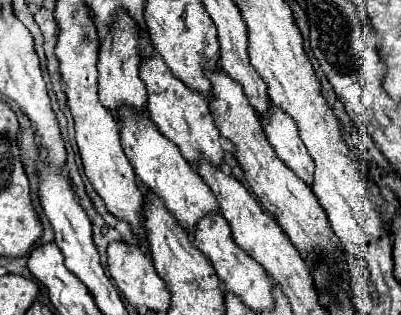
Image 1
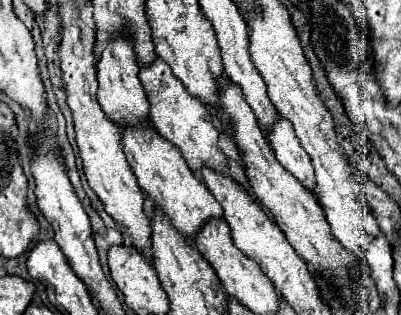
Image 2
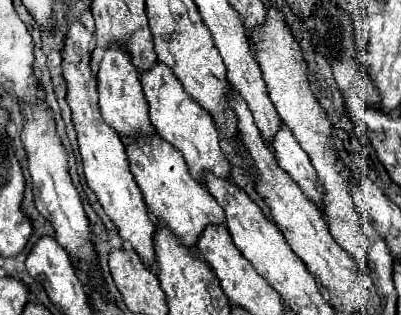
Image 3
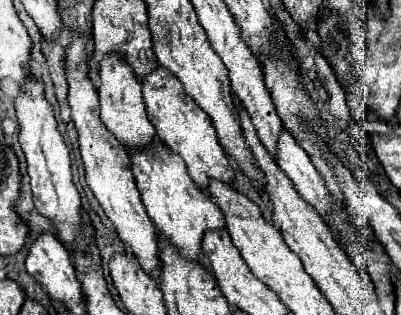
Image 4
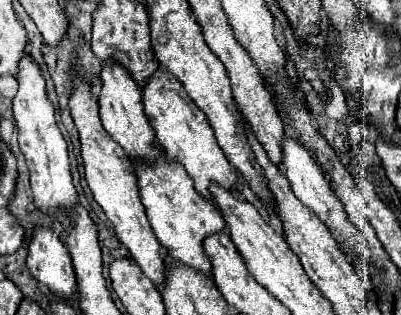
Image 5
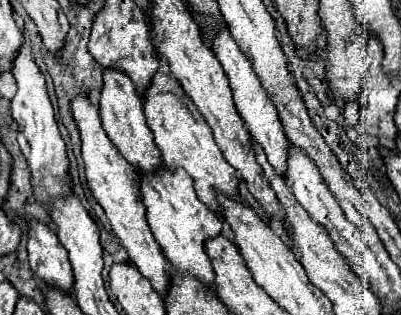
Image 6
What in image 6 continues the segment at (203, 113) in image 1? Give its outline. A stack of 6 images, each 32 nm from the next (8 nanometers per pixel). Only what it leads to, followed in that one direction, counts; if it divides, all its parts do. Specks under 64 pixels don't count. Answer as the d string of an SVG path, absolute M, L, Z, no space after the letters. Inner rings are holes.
M156 72L156 76L152 76L152 84L144 94L144 114L146 114L148 126L154 132L154 142L162 152L164 164L168 168L178 168L178 166L184 168L194 180L194 190L198 198L204 200L204 204L220 212L220 206L216 202L216 192L224 192L236 198L238 172L224 160L204 116L186 96L186 92L182 90L180 82L174 76L162 74L162 72Z

